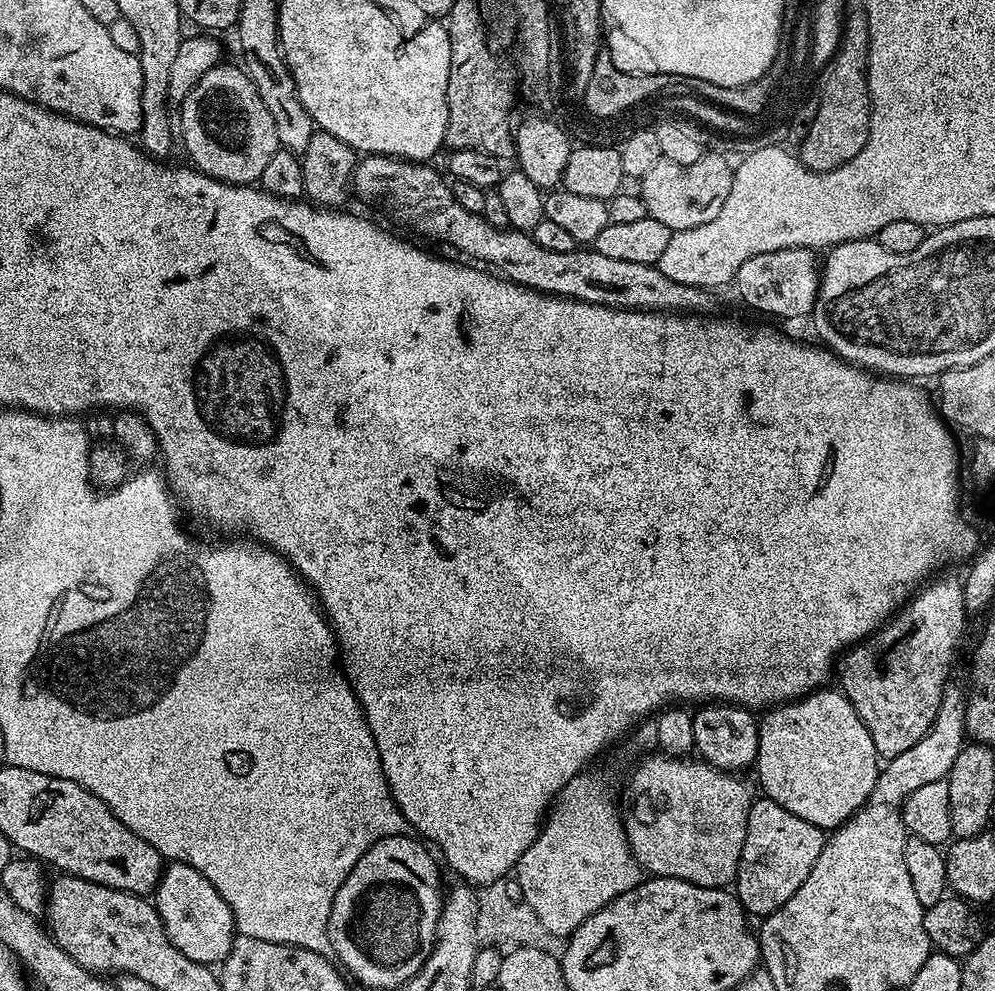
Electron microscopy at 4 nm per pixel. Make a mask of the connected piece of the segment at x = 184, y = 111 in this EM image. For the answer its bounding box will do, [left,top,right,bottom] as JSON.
[178,64,281,185]

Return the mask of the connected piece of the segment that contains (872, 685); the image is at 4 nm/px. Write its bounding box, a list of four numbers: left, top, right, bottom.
[838,576,966,758]

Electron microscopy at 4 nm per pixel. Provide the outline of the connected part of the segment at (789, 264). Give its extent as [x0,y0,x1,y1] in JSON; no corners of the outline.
[734,248,822,320]

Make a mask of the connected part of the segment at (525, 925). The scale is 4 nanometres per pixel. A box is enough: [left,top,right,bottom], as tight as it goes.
[476,876,567,959]

